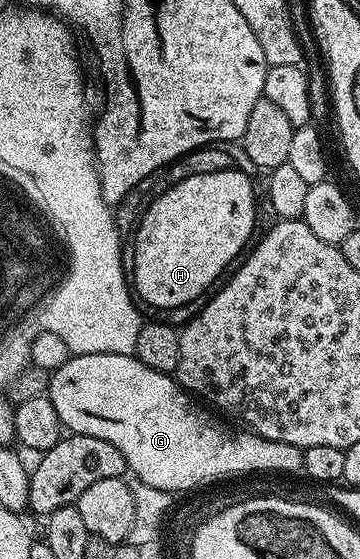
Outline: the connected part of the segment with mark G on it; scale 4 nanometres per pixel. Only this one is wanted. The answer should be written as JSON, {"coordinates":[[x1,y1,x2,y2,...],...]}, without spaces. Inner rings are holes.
{"coordinates":[[74,354,64,362,55,372,50,373,50,391,48,393,52,406,56,406,56,414,60,414,60,422,63,429,69,430,73,435,88,434,92,438,104,438,104,442,112,442,120,454,124,454,124,462,131,473,135,472,144,483,150,488,155,488,155,493,170,494,166,492,180,492,176,494,190,494,193,488,198,488,201,484,225,481,227,478,241,478,245,472,264,472,260,474,278,474,274,472,302,472,303,449,292,446,288,442,276,442,263,436,257,436,255,432,241,430,237,432,234,428,229,428,226,424,221,424,217,420,219,417,213,411,207,410,191,393,187,392,173,375,165,372,157,372,151,366,146,366,144,362,138,360,134,354,125,356,124,354]]}

